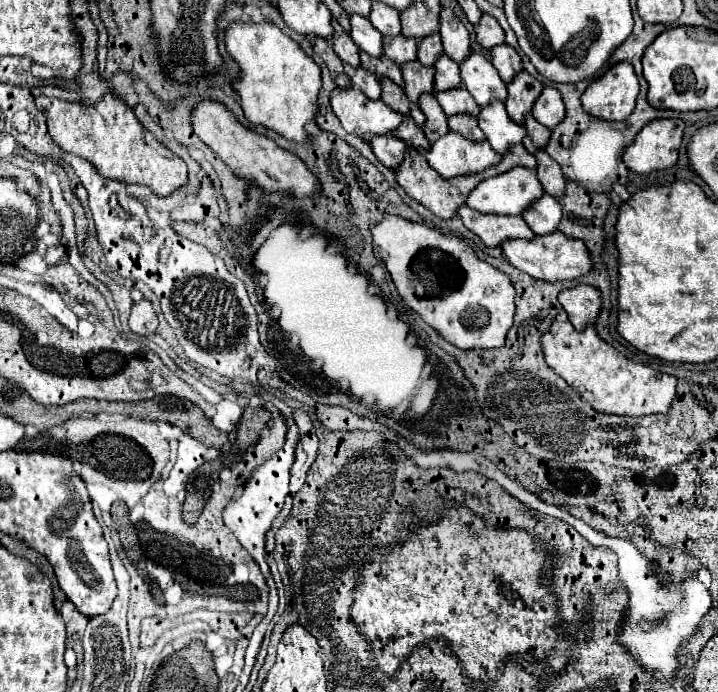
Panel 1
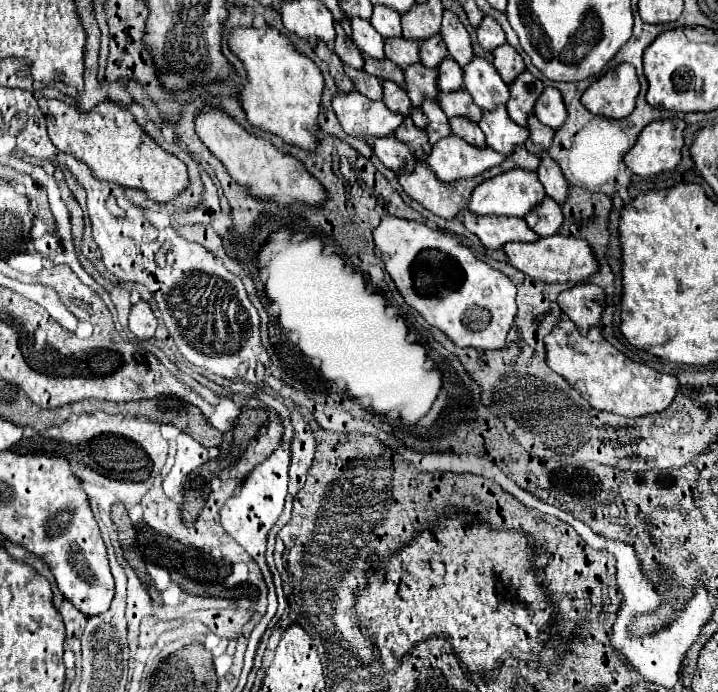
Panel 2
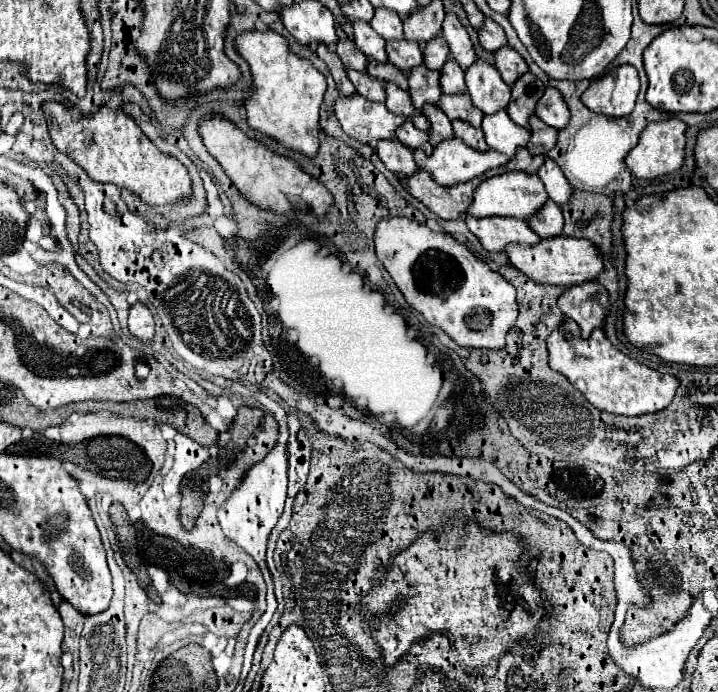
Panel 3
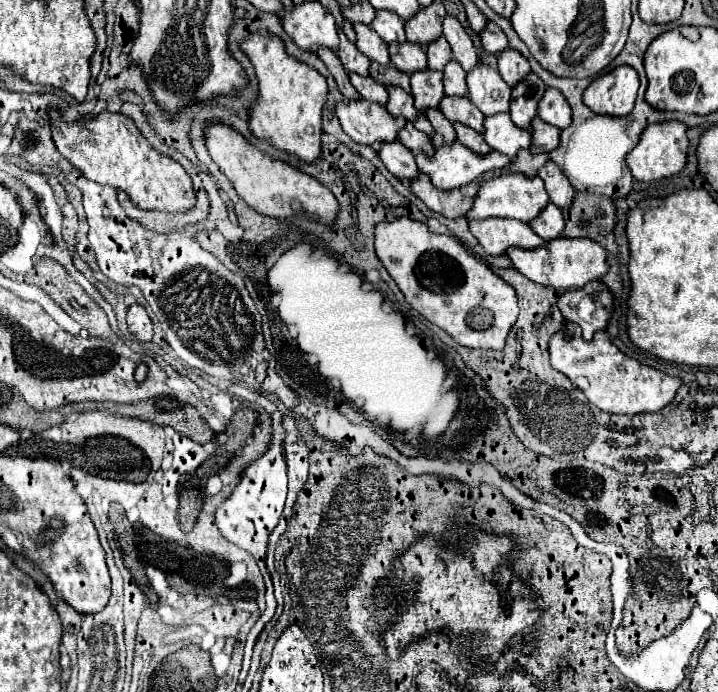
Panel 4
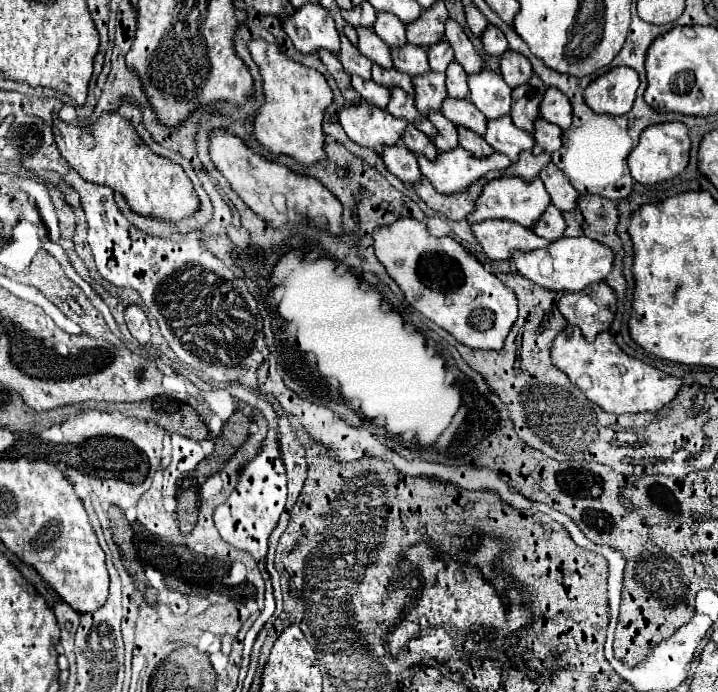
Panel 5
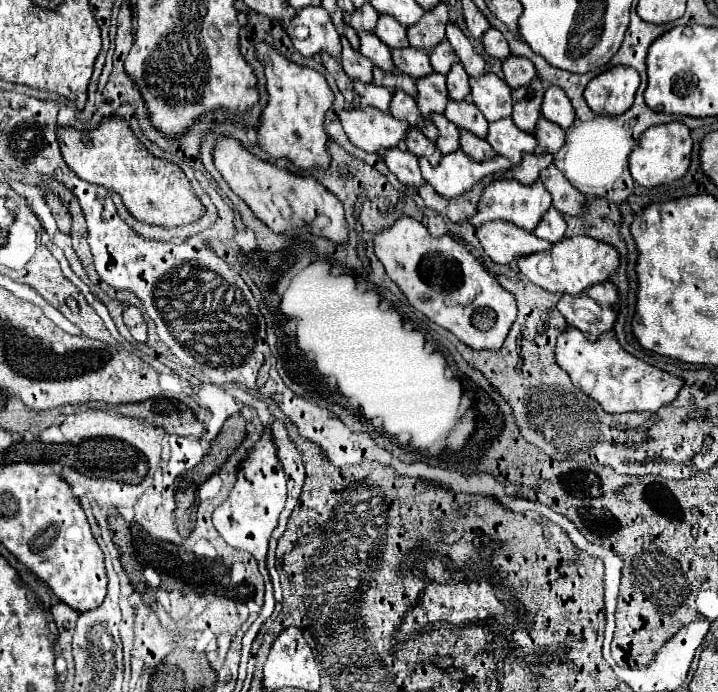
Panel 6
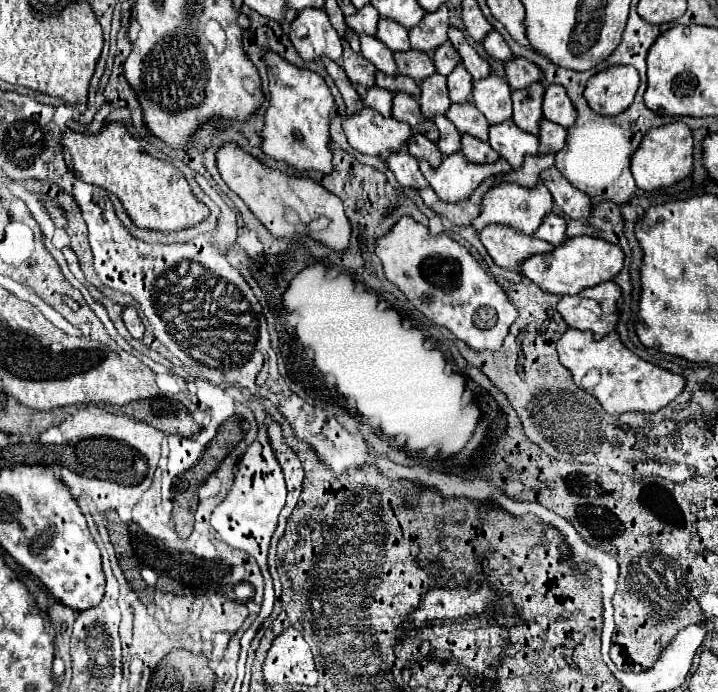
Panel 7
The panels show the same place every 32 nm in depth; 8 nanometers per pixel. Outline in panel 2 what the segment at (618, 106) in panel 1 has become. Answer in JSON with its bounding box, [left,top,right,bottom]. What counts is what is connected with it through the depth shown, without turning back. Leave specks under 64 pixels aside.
[582,64,638,120]

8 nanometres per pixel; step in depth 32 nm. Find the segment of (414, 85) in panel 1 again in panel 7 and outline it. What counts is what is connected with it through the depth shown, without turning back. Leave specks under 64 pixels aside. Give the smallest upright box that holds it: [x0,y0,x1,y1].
[420,74,450,118]

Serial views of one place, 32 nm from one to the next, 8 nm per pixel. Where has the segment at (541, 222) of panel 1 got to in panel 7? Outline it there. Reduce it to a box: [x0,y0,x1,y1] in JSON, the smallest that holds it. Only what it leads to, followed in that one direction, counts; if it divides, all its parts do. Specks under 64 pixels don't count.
[534,210,566,244]

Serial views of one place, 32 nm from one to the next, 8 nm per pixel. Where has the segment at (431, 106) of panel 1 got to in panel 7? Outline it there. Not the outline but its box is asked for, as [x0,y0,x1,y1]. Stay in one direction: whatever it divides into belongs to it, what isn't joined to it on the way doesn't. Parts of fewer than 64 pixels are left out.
[434,116,460,156]

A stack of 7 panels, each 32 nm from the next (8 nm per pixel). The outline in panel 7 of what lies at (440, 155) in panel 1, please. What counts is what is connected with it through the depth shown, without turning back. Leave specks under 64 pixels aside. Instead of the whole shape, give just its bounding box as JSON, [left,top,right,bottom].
[420,152,512,202]

